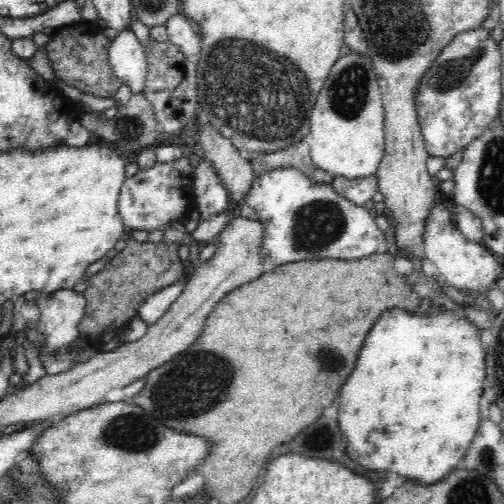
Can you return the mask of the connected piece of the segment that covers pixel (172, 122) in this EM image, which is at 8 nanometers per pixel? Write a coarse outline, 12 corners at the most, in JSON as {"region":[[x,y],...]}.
{"region":[[135,15],[147,56],[142,92],[162,132],[197,114],[197,63],[157,42]]}

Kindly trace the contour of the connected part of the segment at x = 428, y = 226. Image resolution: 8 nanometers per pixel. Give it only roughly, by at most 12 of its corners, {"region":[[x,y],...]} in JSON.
{"region":[[440,191],[425,216],[424,259],[460,290],[498,282],[501,262],[458,230]]}

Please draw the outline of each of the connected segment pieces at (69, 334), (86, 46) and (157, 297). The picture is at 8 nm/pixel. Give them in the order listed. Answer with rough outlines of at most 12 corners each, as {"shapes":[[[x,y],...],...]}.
{"shapes":[[[60,289],[37,298],[42,355],[76,340],[83,293]],[[96,21],[55,29],[44,52],[55,78],[113,98],[122,81]],[[188,278],[145,300],[138,316],[154,326],[171,310]]]}

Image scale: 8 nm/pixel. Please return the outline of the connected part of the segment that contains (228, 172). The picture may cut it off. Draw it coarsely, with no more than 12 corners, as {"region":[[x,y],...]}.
{"region":[[206,120],[196,135],[230,198],[254,176],[247,157]]}

